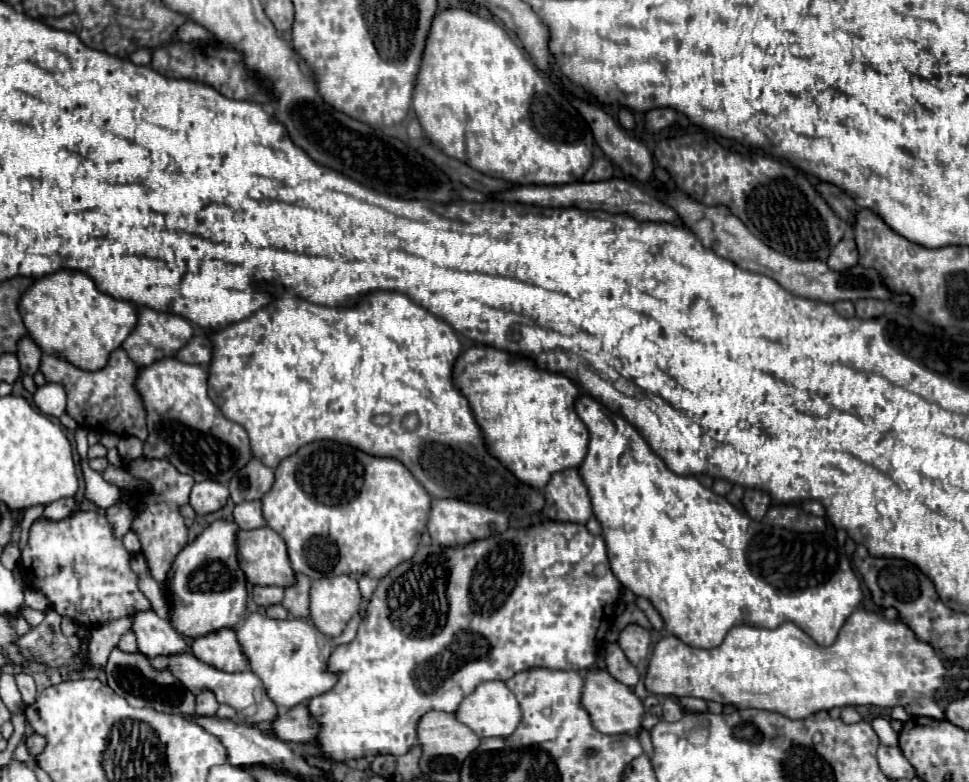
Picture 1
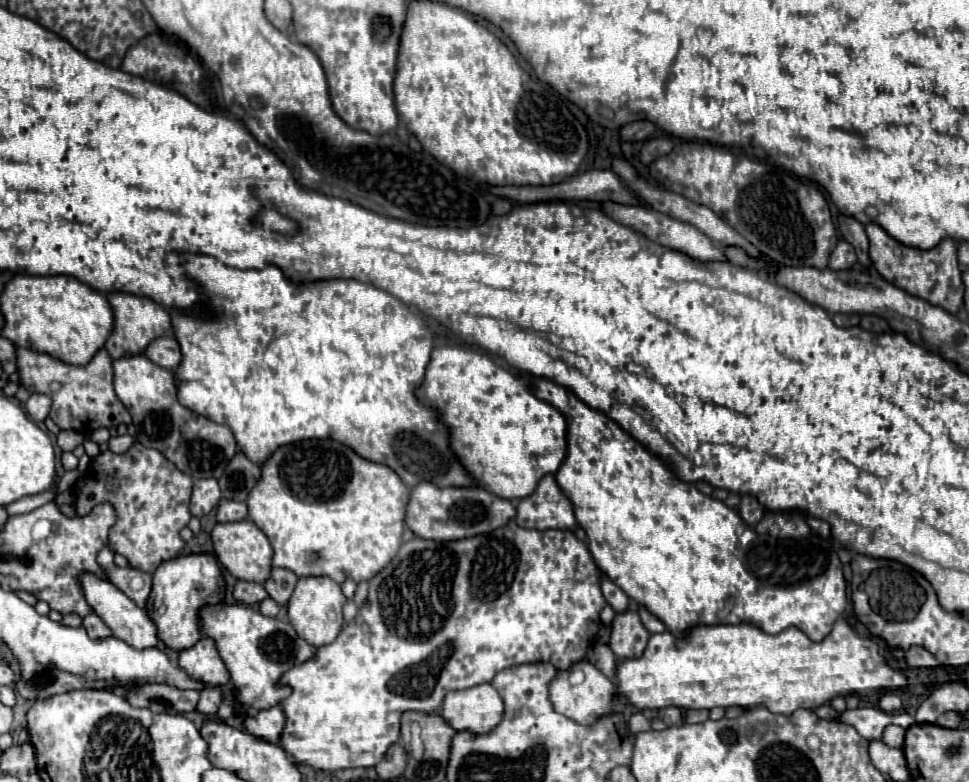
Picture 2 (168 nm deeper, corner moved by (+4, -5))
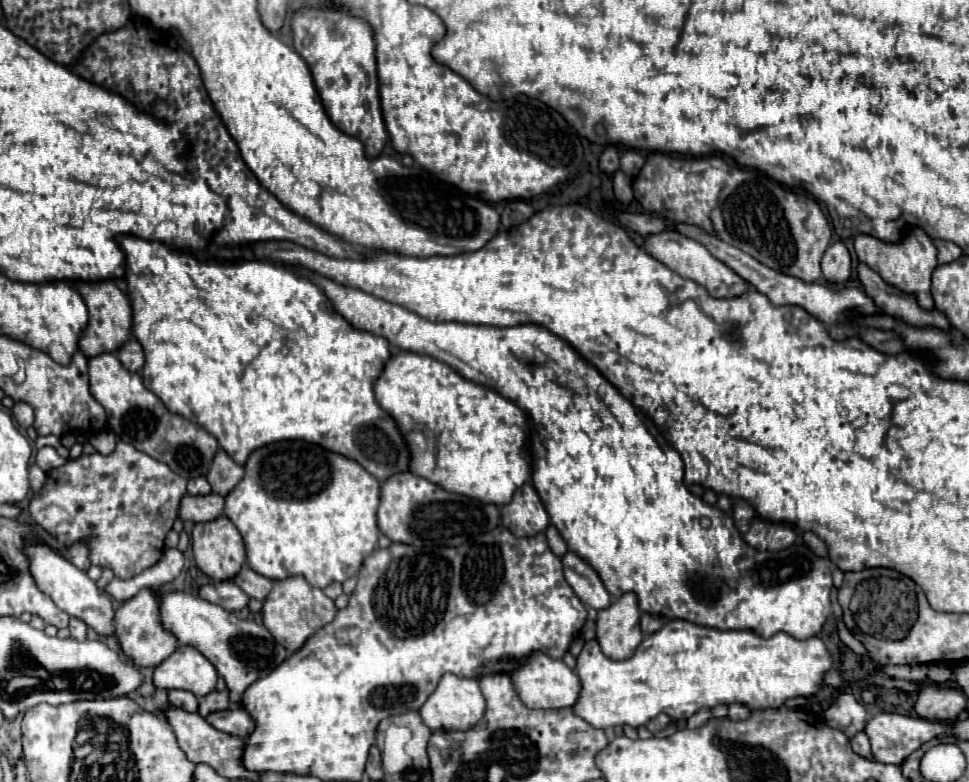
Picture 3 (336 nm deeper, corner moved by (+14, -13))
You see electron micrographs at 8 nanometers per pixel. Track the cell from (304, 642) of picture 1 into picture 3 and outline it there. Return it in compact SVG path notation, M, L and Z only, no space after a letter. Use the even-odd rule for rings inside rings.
M186 592L162 594L160 618L164 628L178 638L178 644L194 646L212 662L228 686L232 704L242 704L242 694L246 688L258 678L270 674L288 658L284 646L280 646L262 624L238 618L234 612L228 612L222 606L210 604Z

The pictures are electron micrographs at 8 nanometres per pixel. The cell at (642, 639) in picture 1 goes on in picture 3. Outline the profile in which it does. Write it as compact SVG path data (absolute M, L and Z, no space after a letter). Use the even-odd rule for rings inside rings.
M624 594L612 606L598 610L596 638L602 652L612 660L632 658L642 642L640 608L634 594Z

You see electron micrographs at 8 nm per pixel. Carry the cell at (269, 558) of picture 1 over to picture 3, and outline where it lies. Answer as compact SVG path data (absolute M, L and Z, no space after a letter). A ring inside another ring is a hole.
M220 516L218 520L212 520L212 522L196 524L192 530L192 548L194 548L194 558L198 568L214 582L232 580L234 576L238 576L242 566L246 566L244 540L238 534L238 528L226 516Z

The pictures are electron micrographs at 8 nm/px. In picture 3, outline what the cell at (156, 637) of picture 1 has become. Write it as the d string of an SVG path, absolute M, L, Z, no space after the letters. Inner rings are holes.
M40 544L28 546L26 554L30 558L30 570L32 570L32 576L38 584L38 588L44 594L48 594L60 610L64 610L66 614L70 614L74 618L84 620L96 634L104 634L104 636L116 634L112 600L108 598L108 594L102 588L98 588L98 584L94 580L88 578L86 572L78 570L72 562L68 562L66 558L56 554L50 546L40 546Z

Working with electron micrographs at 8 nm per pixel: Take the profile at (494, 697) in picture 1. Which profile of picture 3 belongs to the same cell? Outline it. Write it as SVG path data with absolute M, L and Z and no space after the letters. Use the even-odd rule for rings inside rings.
M444 674L438 688L432 692L432 696L426 700L426 704L420 708L420 716L432 732L440 732L440 730L442 732L458 732L458 730L474 728L480 722L484 710L486 710L486 702L478 688L478 680Z

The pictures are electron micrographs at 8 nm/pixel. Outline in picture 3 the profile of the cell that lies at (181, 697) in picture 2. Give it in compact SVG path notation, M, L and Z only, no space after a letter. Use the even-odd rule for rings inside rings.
M168 690L168 702L176 708L182 708L186 712L196 712L198 710L198 700L194 706L194 694L186 690Z

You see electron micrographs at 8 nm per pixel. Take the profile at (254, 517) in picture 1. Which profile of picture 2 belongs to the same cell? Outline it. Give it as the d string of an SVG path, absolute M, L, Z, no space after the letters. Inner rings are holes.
M222 498L218 502L218 508L216 508L216 520L220 522L240 522L248 518L248 508L244 502L234 502L234 500L226 500Z

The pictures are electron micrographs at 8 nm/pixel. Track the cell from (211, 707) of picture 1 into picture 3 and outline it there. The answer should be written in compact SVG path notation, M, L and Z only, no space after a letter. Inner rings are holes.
M210 692L210 694L206 694L206 696L202 696L200 700L200 708L198 708L198 714L200 716L208 716L208 714L212 714L212 712L218 712L218 710L226 710L228 706L230 706L230 702L228 702L228 694L224 694L224 692Z

